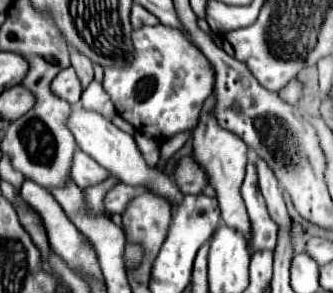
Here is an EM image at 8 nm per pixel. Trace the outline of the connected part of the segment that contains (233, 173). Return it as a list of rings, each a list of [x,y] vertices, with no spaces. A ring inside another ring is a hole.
[[[211,95],[201,111],[201,121],[193,133],[193,153],[191,157],[205,169],[207,173],[207,183],[215,189],[219,209],[221,209],[221,219],[225,225],[235,227],[247,241],[249,247],[249,215],[245,213],[245,203],[241,201],[241,181],[245,177],[245,165],[247,165],[247,145],[231,131],[225,131],[217,125],[215,117],[211,115],[215,105],[215,95]]]

